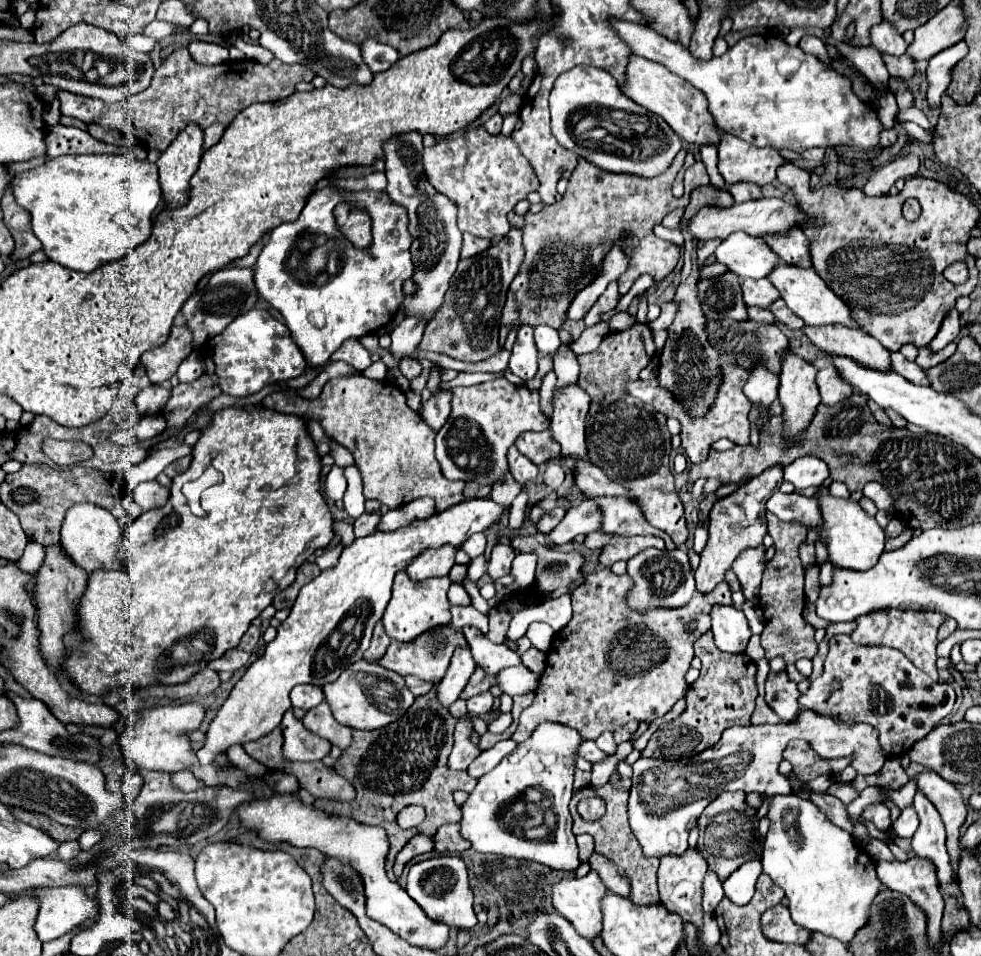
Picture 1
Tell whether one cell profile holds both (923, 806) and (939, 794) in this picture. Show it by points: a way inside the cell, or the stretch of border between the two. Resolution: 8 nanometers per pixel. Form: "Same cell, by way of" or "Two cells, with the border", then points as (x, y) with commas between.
Two cells, with the border (918, 792), (923, 792), (941, 814), (945, 824), (946, 846), (953, 870), (953, 879), (955, 880)

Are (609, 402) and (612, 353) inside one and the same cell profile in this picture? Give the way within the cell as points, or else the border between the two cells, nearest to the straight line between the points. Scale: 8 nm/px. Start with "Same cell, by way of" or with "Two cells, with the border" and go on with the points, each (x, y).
Same cell, by way of (618, 378)

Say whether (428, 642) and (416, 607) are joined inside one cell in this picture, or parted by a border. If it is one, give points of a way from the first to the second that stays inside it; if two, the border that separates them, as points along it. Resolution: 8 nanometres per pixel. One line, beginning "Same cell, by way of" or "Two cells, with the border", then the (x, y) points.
Two cells, with the border (392, 640), (402, 641), (403, 643), (413, 642), (423, 633), (451, 624)

